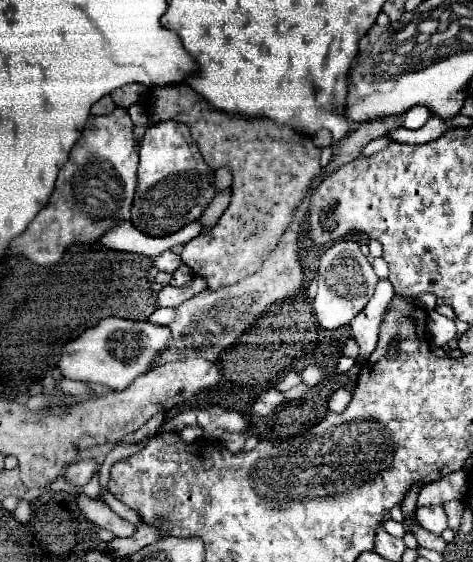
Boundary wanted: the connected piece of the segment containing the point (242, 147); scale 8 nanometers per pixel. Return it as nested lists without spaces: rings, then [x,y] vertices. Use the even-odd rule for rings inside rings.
[[[187,84],[159,86],[151,90],[145,108],[149,126],[155,126],[159,120],[183,122],[211,170],[225,166],[233,174],[231,202],[227,210],[207,236],[197,236],[195,242],[185,244],[181,252],[183,262],[195,276],[201,276],[207,282],[209,290],[219,290],[253,276],[263,266],[271,246],[275,246],[289,228],[295,208],[299,208],[301,200],[307,196],[311,182],[321,174],[321,148],[313,144],[311,136],[297,134],[289,126],[225,116],[223,112],[213,110]]]

